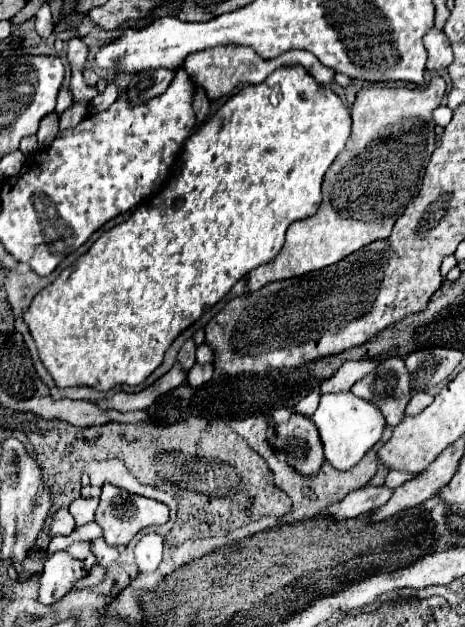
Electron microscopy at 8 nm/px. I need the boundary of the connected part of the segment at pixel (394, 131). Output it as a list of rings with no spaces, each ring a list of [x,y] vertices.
[[[439,74],[433,76],[431,84],[415,90],[407,86],[369,86],[357,92],[351,106],[351,136],[325,174],[319,210],[291,224],[281,252],[249,274],[247,292],[275,280],[321,270],[375,240],[391,236],[395,220],[421,190],[427,150],[429,158],[435,150],[433,110],[441,104],[443,94],[445,80]]]

